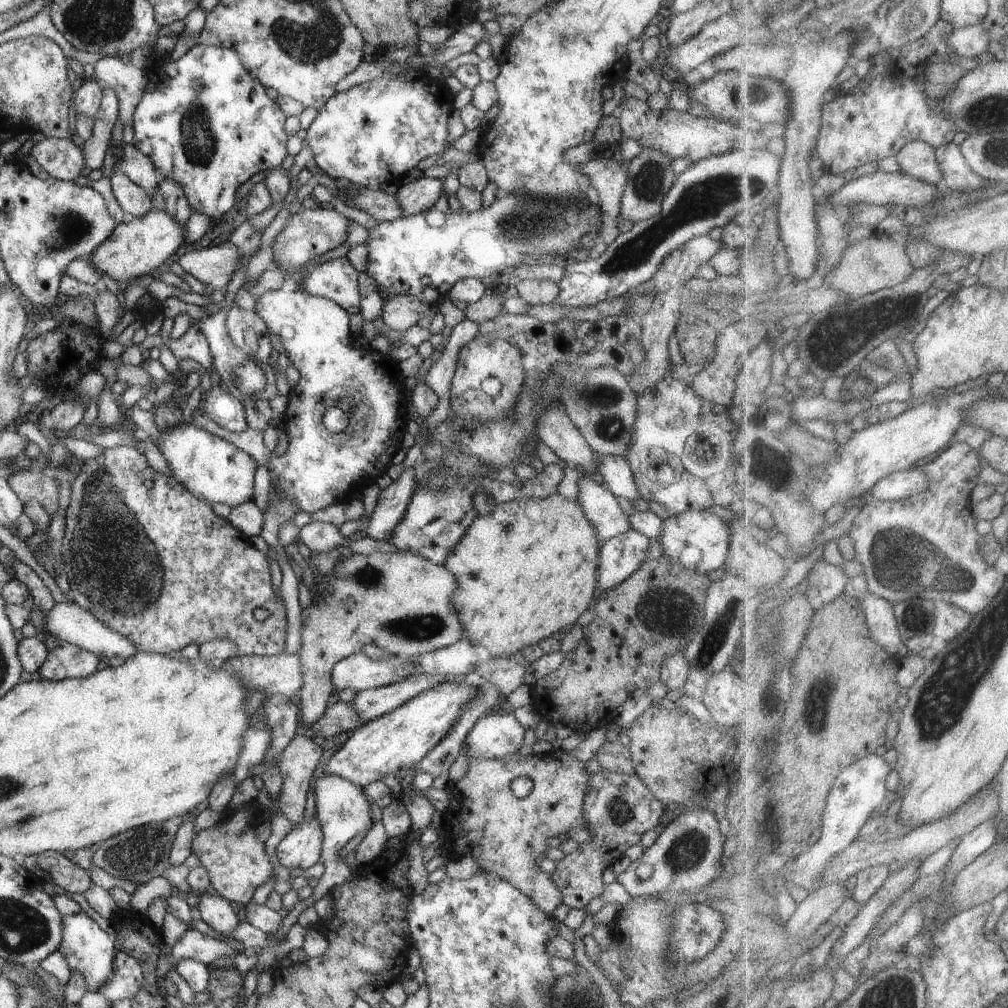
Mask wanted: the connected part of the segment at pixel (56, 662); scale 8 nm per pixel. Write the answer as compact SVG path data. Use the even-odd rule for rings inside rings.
M34 607L30 620L36 627L38 636L49 646L46 662L38 669L41 678L47 681L79 679L98 671L100 666L98 655L57 639L49 634L47 628L44 629L47 614Z

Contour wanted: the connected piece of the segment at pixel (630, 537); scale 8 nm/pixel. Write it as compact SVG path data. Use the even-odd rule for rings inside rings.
M634 529L609 538L599 548L597 584L599 595L614 588L646 561L646 551L653 542Z

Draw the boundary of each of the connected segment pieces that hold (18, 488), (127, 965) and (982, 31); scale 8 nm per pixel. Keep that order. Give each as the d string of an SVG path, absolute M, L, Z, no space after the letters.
M19 469L7 476L10 488L24 503L34 501L52 516L59 507L59 486L54 476L41 470Z
M116 950L112 974L105 986L97 988L101 994L111 1002L118 1002L124 998L134 998L140 990L144 976L138 958L130 956L122 950Z
M985 22L956 29L948 39L949 45L958 57L967 56L970 59L990 52L991 34Z

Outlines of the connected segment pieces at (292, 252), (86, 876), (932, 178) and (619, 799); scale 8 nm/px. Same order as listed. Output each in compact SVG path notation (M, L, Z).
M320 205L317 209L302 208L291 216L284 229L275 237L272 245L273 261L279 262L279 267L285 269L297 269L310 263L314 265L318 263L318 256L346 242L348 224L350 219L331 206Z
M46 851L39 854L37 862L51 877L57 891L68 895L82 894L93 885L89 871L67 859L64 853Z
M926 141L907 144L897 156L900 171L925 180L932 185L944 184L945 174L941 168L937 148Z
M606 769L592 773L583 802L585 828L592 834L592 840L579 844L574 852L556 861L554 872L549 874L562 894L563 903L569 908L585 910L593 898L602 894L605 887L602 872L621 860L624 851L638 844L645 832L659 829L663 807L664 804L634 773L615 773Z

